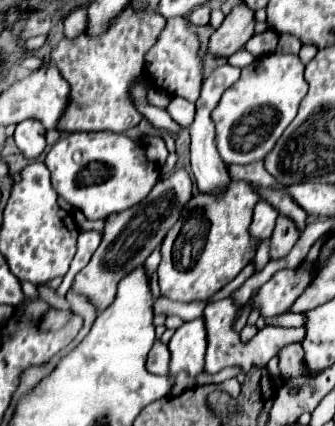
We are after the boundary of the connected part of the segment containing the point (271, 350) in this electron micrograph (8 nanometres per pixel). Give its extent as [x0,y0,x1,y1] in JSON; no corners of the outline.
[204,298,306,374]

